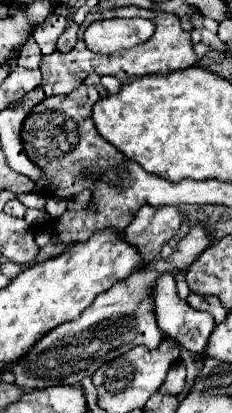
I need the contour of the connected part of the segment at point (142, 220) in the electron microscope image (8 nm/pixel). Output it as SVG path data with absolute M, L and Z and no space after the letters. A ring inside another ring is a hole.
M142 206L134 222L122 232L122 238L138 248L142 256L142 266L146 266L160 256L162 246L176 234L180 222L182 216L174 206Z

